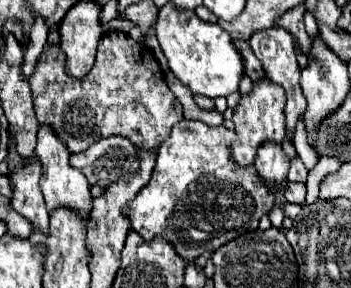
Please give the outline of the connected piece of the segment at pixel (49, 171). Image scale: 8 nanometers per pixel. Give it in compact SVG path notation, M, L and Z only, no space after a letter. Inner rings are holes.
M42 124L38 130L38 144L34 154L38 156L38 160L42 162L42 178L40 178L40 188L46 200L48 210L60 208L60 206L68 206L70 210L78 212L78 214L88 214L92 208L92 196L90 196L90 184L86 182L86 178L82 176L82 172L78 168L70 166L70 150L68 146L60 140L60 136L54 132L54 128L50 124Z

